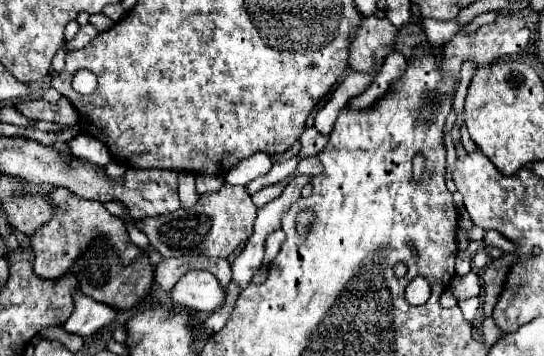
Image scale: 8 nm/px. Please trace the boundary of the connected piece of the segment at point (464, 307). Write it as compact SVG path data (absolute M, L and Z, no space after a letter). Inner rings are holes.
M469 298L469 300L461 302L459 308L461 308L461 312L463 312L463 318L465 318L467 322L471 322L471 320L475 318L477 308L479 308L479 298Z

